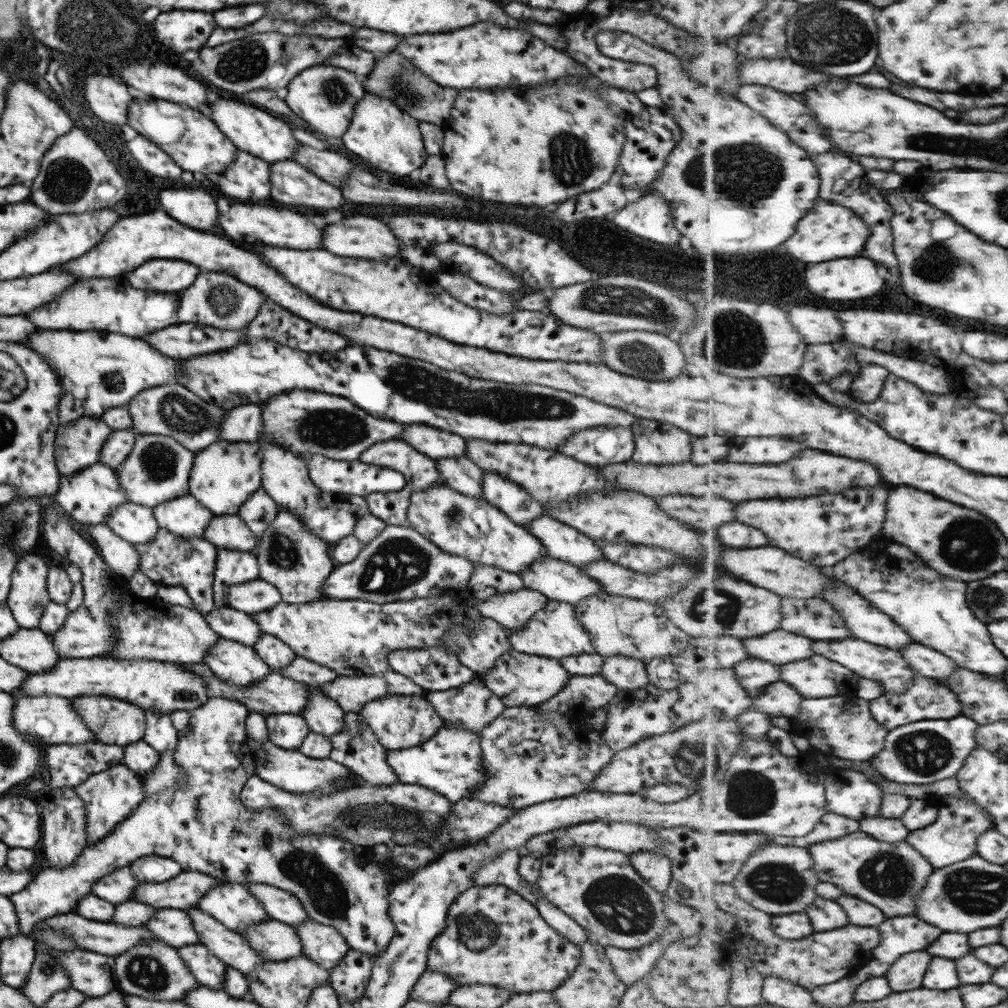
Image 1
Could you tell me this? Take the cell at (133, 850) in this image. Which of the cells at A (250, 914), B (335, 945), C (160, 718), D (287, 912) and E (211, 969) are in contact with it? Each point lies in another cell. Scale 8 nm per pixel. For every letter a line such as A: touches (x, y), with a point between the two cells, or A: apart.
A: touches (235, 882)
B: touches (333, 928)
C: touches (175, 741)
D: touches (282, 890)
E: apart

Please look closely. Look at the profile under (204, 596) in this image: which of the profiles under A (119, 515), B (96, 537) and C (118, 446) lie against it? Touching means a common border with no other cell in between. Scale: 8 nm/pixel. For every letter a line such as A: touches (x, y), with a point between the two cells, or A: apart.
A: touches (147, 541)
B: touches (136, 555)
C: apart

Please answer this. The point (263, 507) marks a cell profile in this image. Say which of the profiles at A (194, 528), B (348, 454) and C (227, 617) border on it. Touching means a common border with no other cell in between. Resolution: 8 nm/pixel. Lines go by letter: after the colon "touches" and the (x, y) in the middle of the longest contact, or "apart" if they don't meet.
A: apart
B: apart
C: apart

